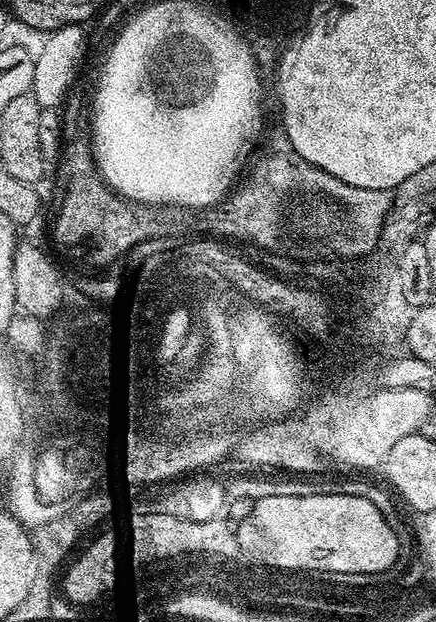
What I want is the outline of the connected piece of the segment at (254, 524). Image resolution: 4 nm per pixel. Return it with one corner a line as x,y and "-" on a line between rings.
278,495
264,496
253,503
241,519
240,536
257,559
269,556
270,561
296,568
324,568
325,570
354,570
356,573
393,571
398,558
398,538
384,515
369,497
360,495

